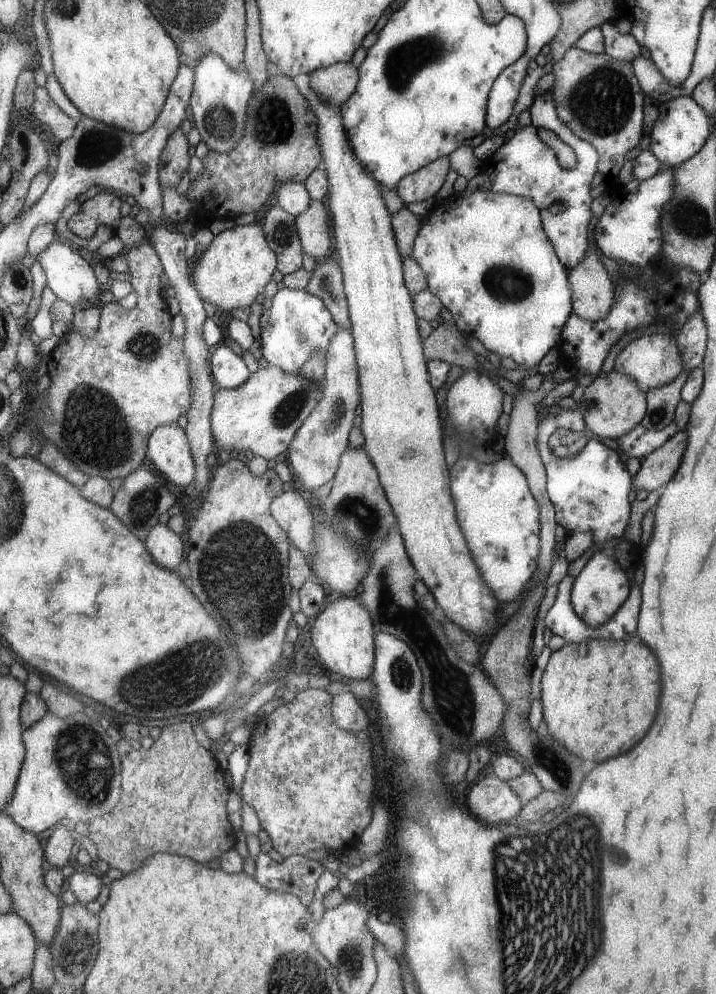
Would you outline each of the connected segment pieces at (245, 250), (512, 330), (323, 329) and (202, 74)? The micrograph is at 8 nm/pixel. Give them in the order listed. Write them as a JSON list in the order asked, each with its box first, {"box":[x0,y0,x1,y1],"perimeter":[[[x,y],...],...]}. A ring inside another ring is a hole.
[{"box":[192,224,275,312],"perimeter":[[[257,224],[234,225],[214,237],[202,254],[192,274],[192,281],[201,298],[217,310],[231,312],[239,306],[253,304],[255,296],[263,293],[263,286],[271,280],[275,270],[275,255],[265,242],[262,228]]]},{"box":[410,189,572,368],"perimeter":[[[477,189],[468,195],[453,194],[435,202],[435,206],[431,207],[423,217],[421,228],[417,231],[412,244],[410,257],[423,270],[428,284],[427,288],[431,294],[439,298],[442,306],[449,310],[454,324],[465,336],[475,337],[488,351],[495,352],[499,357],[511,358],[515,364],[529,368],[529,366],[537,365],[547,354],[547,350],[556,344],[572,312],[572,289],[568,281],[567,270],[560,263],[552,243],[547,238],[548,235],[544,232],[540,221],[540,211],[530,198]]]},{"box":[260,287,336,373],"perimeter":[[[283,287],[272,297],[269,309],[260,316],[260,349],[268,365],[279,367],[288,373],[298,373],[301,365],[316,350],[321,357],[326,355],[329,339],[336,334],[335,318],[319,297],[305,289]]]},{"box":[190,53,253,154],"perimeter":[[[209,53],[197,63],[190,108],[195,126],[209,150],[227,154],[237,146],[238,140],[244,135],[242,129],[253,90],[249,72],[245,68],[233,69],[217,53]]]}]

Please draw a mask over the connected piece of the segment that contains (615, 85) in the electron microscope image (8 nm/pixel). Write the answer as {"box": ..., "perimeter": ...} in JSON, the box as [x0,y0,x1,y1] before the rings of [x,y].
{"box":[547,47,643,198],"perimeter":[[[569,47],[564,52],[561,60],[553,62],[547,67],[555,75],[551,88],[554,107],[558,119],[577,136],[578,139],[587,141],[599,153],[599,162],[596,172],[592,176],[591,195],[592,198],[601,195],[607,188],[607,184],[617,176],[621,164],[625,162],[625,154],[637,146],[641,134],[643,134],[643,89],[640,87],[636,76],[633,76],[632,64],[629,61],[620,61],[607,56],[607,53],[588,53],[577,47]]]}

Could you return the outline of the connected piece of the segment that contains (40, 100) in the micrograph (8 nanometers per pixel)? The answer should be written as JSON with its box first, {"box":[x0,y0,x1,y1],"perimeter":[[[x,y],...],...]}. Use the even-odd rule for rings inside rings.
{"box":[32,87,77,144],"perimeter":[[[39,87],[36,92],[34,103],[32,104],[33,116],[41,123],[47,124],[51,128],[53,141],[58,144],[73,136],[77,120],[70,118],[55,104],[55,100],[51,98],[51,94],[47,92],[47,88]]]}

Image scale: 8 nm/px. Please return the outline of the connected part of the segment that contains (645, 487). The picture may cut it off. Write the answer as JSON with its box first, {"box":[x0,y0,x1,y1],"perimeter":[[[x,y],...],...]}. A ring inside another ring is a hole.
{"box":[632,432,685,496],"perimeter":[[[676,432],[670,436],[659,448],[644,456],[640,467],[632,476],[632,490],[640,496],[661,486],[673,476],[675,468],[679,466],[679,458],[685,448],[685,432]]]}

